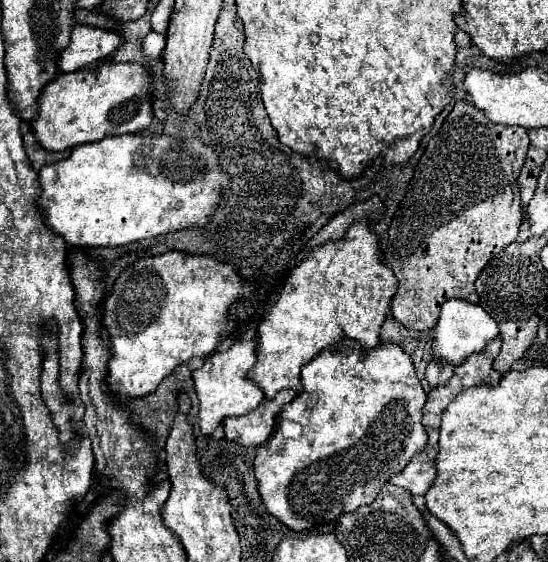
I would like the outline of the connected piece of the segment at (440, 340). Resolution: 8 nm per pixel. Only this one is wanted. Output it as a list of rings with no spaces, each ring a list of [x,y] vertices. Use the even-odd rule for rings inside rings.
[[[448,300],[442,306],[440,312],[440,320],[434,328],[434,342],[432,342],[432,356],[436,360],[442,360],[444,364],[452,364],[458,366],[464,362],[466,356],[474,354],[474,352],[482,352],[486,348],[486,344],[498,334],[498,324],[492,320],[492,316],[488,316],[484,312],[482,306],[478,304],[470,304],[466,300]]]

